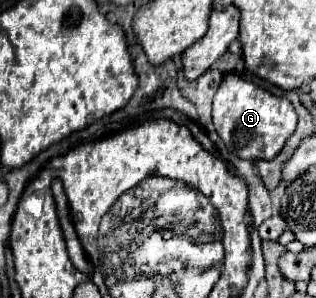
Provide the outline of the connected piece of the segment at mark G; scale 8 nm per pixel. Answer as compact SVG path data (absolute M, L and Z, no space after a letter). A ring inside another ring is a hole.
M230 73L222 79L222 87L218 87L214 95L212 119L218 135L226 143L226 147L238 155L240 159L274 159L284 147L286 139L296 129L296 111L292 103L284 97L274 97L266 89L260 89L252 81Z

